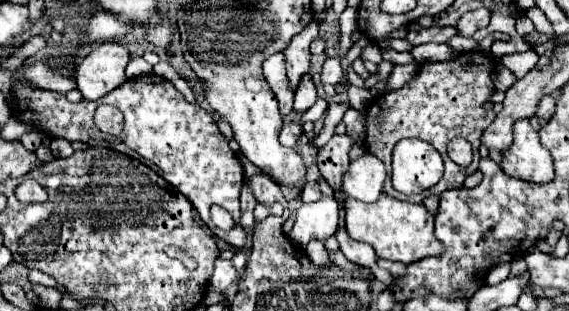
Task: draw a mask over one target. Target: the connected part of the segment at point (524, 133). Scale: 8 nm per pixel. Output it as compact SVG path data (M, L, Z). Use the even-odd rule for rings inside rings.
M521 119L513 125L513 133L515 133L515 139L513 139L511 147L507 149L507 153L501 153L503 155L503 161L501 161L503 173L509 175L509 177L515 177L515 179L521 179L521 181L549 183L553 179L553 157L541 145L541 141L537 137L537 131L533 131L533 127L529 125L527 119Z

